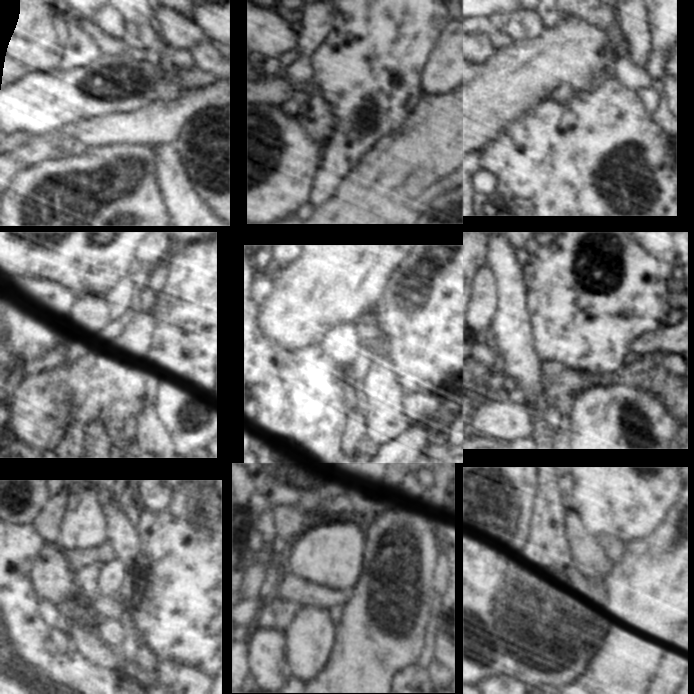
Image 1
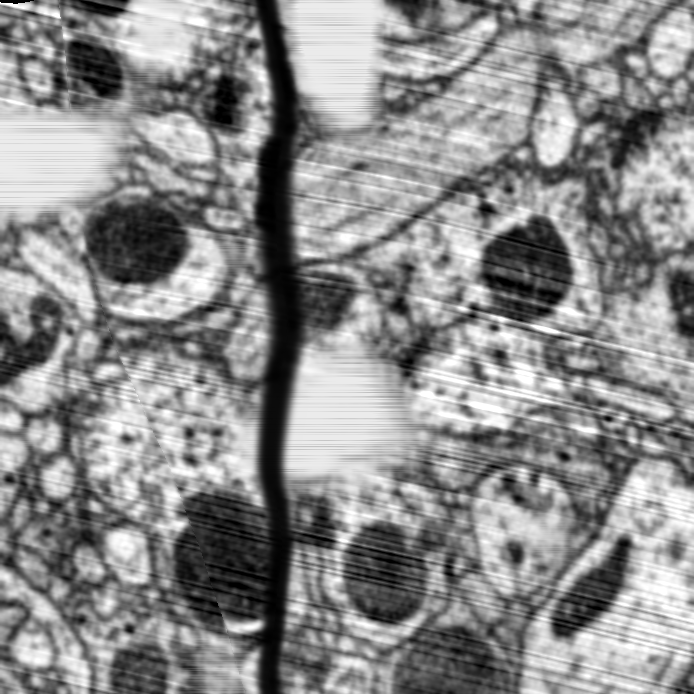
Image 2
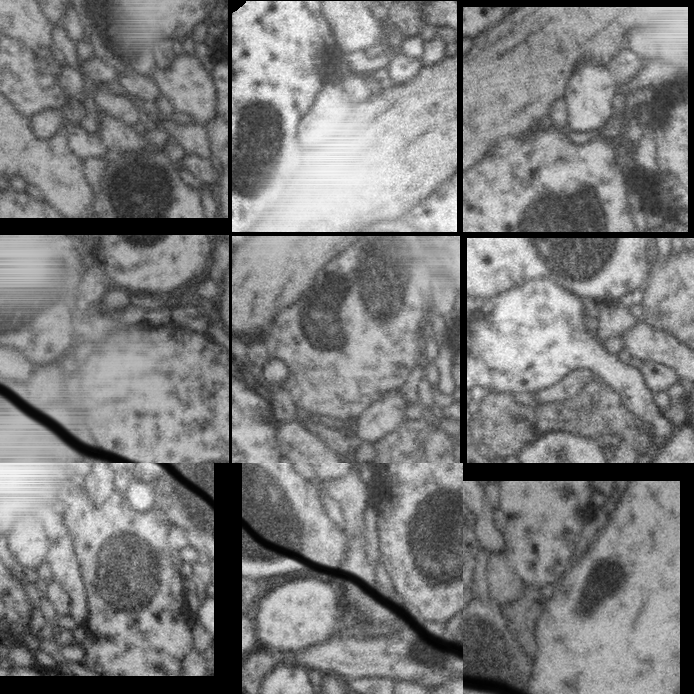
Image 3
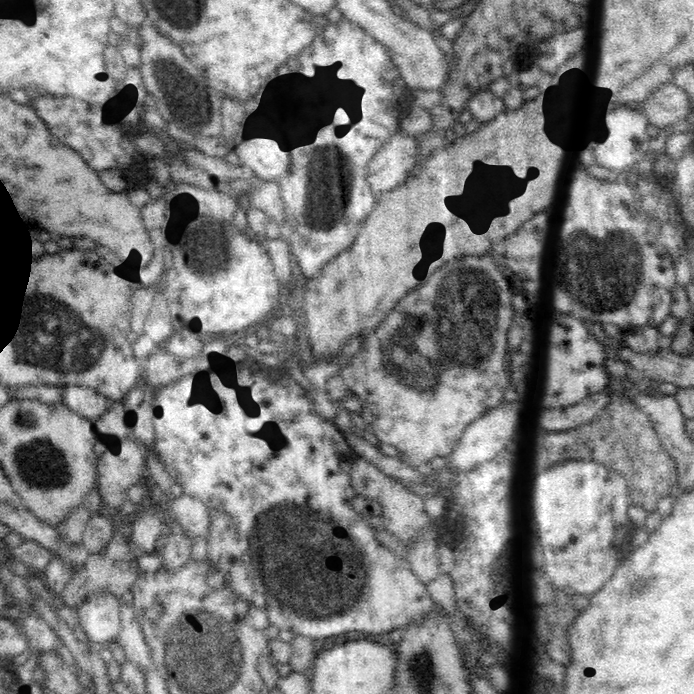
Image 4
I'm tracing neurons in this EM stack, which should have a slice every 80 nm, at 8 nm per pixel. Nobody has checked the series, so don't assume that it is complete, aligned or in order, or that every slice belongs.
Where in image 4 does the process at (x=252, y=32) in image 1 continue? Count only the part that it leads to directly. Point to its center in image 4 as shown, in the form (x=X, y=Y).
(x=264, y=148)

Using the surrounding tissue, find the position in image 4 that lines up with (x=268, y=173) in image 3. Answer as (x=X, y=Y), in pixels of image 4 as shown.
(x=341, y=210)

